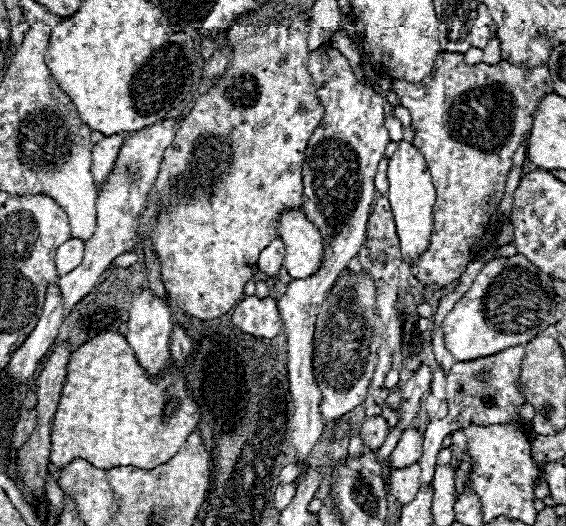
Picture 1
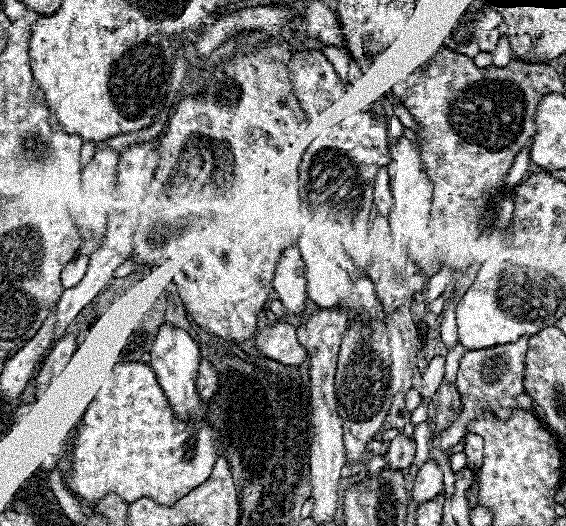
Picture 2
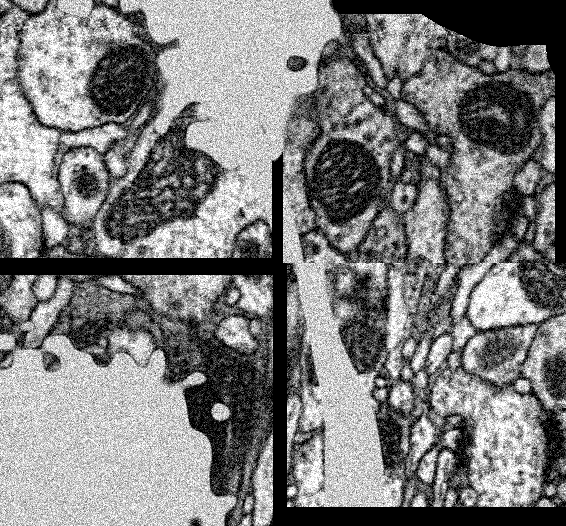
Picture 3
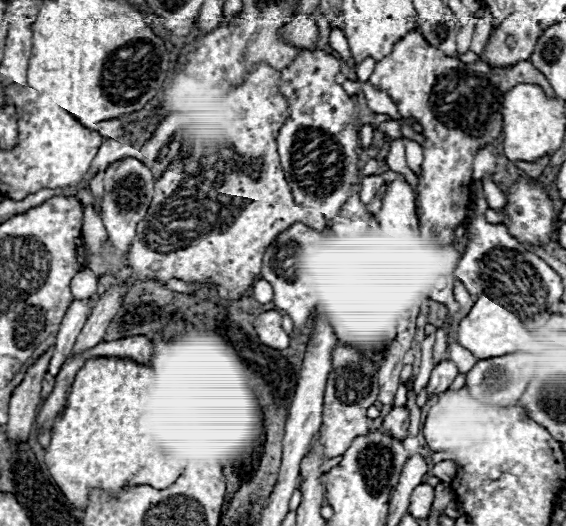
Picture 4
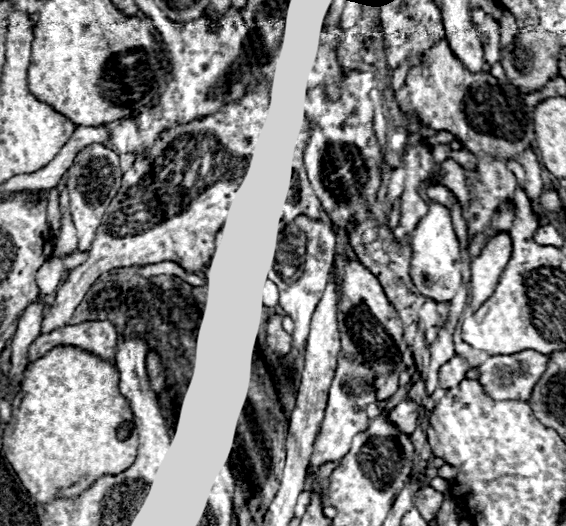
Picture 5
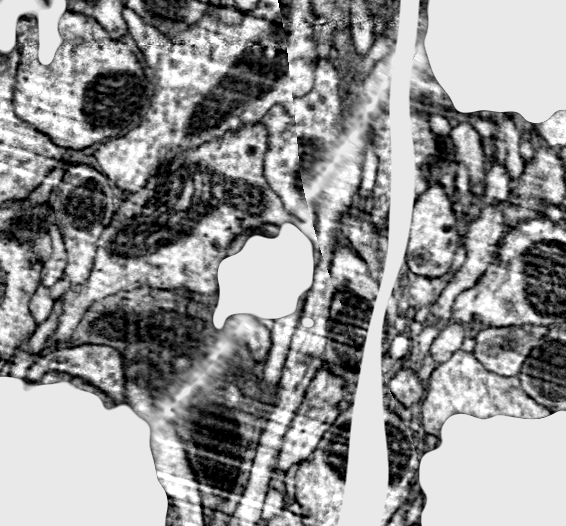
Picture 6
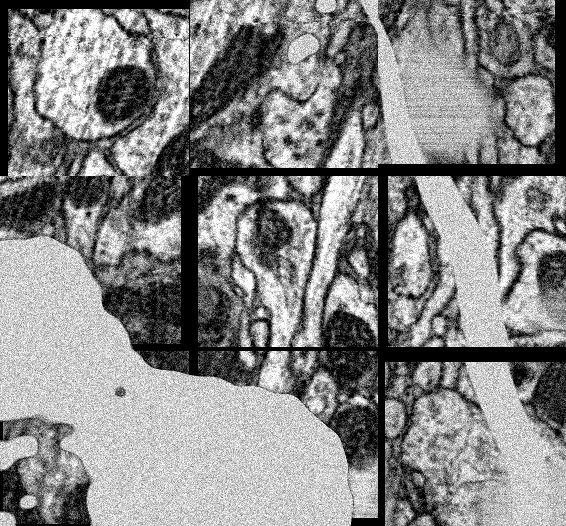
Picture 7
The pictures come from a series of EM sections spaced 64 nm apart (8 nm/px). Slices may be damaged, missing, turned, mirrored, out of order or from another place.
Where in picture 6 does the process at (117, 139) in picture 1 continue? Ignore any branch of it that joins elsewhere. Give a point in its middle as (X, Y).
(84, 206)

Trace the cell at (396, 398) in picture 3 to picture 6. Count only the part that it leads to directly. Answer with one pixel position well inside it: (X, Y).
(407, 389)

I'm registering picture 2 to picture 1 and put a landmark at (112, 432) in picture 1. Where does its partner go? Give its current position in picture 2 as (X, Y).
(138, 461)

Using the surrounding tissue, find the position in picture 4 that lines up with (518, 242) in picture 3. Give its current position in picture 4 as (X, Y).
(486, 228)

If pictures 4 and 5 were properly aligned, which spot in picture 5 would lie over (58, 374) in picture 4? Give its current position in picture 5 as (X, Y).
(20, 359)

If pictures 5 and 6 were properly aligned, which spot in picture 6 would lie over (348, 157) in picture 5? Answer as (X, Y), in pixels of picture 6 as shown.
(320, 151)

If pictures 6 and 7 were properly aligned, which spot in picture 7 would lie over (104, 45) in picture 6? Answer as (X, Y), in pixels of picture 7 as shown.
(122, 38)

